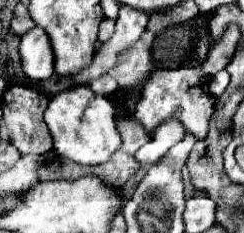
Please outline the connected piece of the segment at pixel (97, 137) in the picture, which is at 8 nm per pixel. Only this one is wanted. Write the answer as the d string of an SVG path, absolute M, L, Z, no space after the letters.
M78 85L56 93L44 111L44 121L52 133L56 153L80 165L98 165L106 161L122 143L116 129L112 103L106 97L96 95L88 85Z

